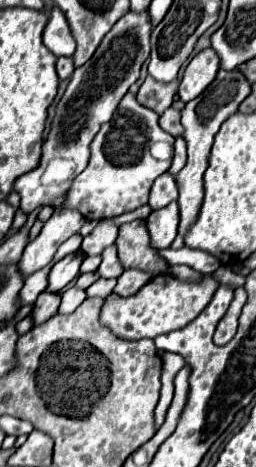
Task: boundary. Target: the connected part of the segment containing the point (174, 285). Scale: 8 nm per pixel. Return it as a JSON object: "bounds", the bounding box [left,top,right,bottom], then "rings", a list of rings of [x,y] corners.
{"bounds":[100,272,220,340],"rings":[[[168,272],[158,274],[138,294],[130,298],[120,298],[116,294],[110,294],[100,312],[100,320],[116,336],[126,340],[156,338],[160,334],[168,334],[172,330],[180,330],[186,324],[190,324],[210,304],[218,286],[220,286],[218,280],[214,280],[212,276],[202,276],[200,280],[192,282],[192,280],[180,280]]]}

